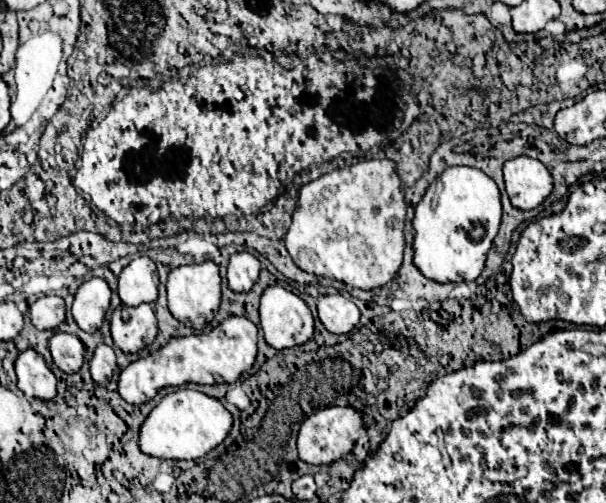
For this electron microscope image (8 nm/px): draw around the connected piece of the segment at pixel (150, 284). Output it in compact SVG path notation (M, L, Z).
M150 257L132 259L118 275L118 295L124 305L154 303L158 297L158 271Z

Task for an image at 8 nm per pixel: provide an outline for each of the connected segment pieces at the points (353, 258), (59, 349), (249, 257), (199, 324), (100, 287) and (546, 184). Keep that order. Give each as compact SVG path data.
M370 159L346 165L342 169L330 171L308 183L308 193L302 191L298 207L292 215L292 225L282 237L292 261L306 273L332 277L344 281L350 287L374 289L386 285L402 265L404 251L404 193L400 189L400 179L396 175L394 161L390 159Z
M56 331L48 341L54 365L64 373L76 373L84 363L84 345L76 335Z
M236 251L230 255L226 279L228 279L228 287L234 293L250 291L258 279L258 273L260 273L260 261L252 253Z
M204 261L204 263L190 263L190 265L180 265L170 269L166 279L166 299L168 299L170 313L180 323L190 323L196 329L202 329L208 321L212 321L220 305L218 265L212 261Z
M92 277L78 287L72 303L72 317L82 331L94 333L100 329L110 305L110 293L106 281L98 277Z
M532 157L508 159L502 173L510 203L522 211L538 207L552 191L548 169Z

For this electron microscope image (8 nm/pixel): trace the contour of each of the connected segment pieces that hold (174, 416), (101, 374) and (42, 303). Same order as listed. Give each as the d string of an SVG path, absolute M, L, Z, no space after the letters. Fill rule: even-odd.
M178 389L160 399L138 431L140 451L158 459L198 459L218 447L232 427L232 415L224 405L194 389Z
M100 343L90 357L90 375L92 375L92 379L96 383L106 383L106 381L110 381L114 369L116 369L116 355L114 355L112 347Z
M56 295L42 297L30 305L30 319L38 329L54 329L64 321L64 299Z

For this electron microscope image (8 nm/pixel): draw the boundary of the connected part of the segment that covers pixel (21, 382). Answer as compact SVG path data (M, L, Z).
M34 349L22 351L14 361L18 389L28 397L52 399L56 395L56 377L46 367L44 357Z

